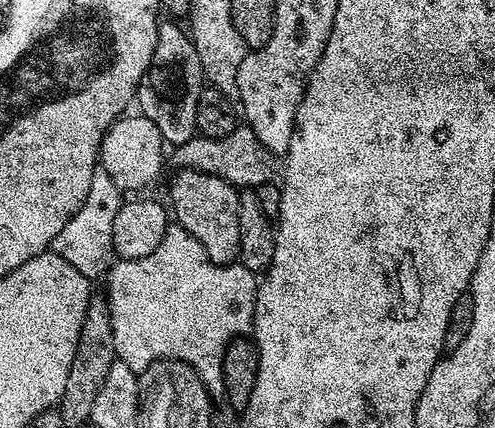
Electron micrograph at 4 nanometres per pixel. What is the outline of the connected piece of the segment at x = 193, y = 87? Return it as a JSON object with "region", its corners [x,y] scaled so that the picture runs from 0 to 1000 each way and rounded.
{"region":[[[325,54],[307,150],[291,166],[271,227],[273,241],[283,241],[281,259],[319,294],[325,322],[339,341],[366,336],[398,315],[400,229],[416,203],[412,166],[400,145],[400,117],[388,86],[356,56],[362,54]]]}

